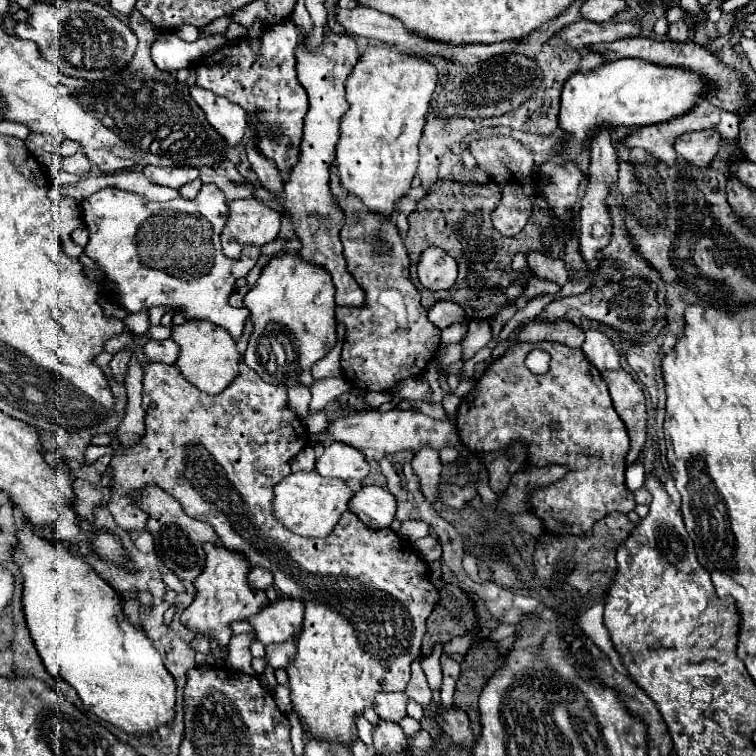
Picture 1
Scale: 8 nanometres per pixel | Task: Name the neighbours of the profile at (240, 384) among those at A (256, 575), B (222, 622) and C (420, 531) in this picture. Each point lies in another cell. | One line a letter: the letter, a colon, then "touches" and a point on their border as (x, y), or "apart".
A: touches (268, 569)
B: touches (238, 553)
C: touches (403, 537)

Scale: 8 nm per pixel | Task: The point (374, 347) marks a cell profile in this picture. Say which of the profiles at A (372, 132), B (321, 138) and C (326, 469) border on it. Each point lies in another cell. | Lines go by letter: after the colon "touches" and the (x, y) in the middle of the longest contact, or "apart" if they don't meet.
A: touches (356, 196)
B: touches (342, 246)
C: apart

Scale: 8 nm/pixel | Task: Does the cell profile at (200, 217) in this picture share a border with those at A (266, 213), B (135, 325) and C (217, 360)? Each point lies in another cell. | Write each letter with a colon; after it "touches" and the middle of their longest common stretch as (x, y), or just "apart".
A: touches (221, 243)
B: touches (137, 311)
C: touches (213, 324)

